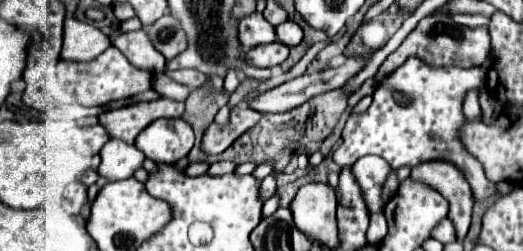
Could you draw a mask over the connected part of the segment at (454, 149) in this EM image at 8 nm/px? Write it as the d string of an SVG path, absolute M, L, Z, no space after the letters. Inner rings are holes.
M410 57L402 67L398 67L390 77L386 77L386 81L378 85L378 89L374 91L374 103L364 115L348 117L342 131L342 145L334 151L332 159L340 167L354 165L354 161L364 155L378 155L386 159L392 167L420 165L426 161L450 161L464 173L476 201L492 197L498 183L490 181L484 175L482 163L476 161L474 155L466 153L460 141L460 129L462 123L466 123L466 117L462 113L462 101L470 89L482 87L484 79L484 67L434 69L420 59ZM396 89L412 97L408 107L400 107L392 99L392 93Z

